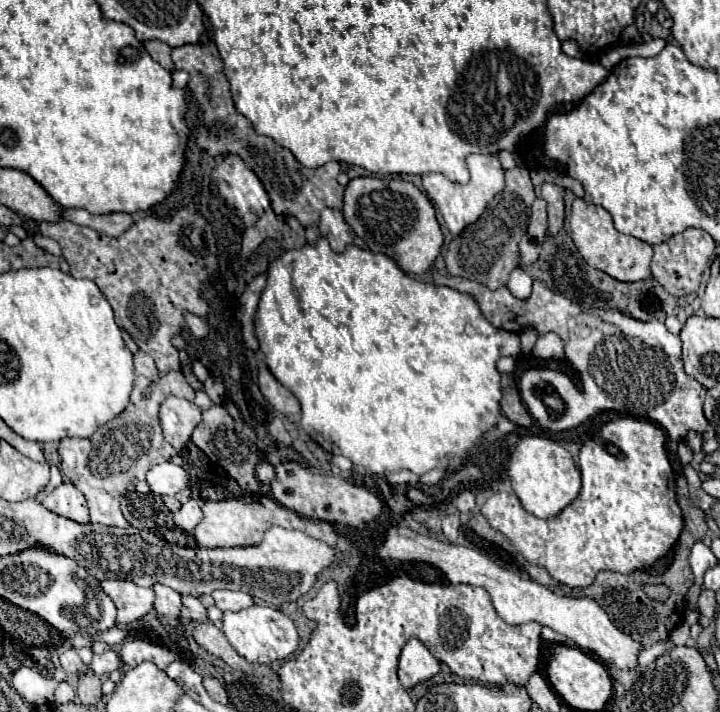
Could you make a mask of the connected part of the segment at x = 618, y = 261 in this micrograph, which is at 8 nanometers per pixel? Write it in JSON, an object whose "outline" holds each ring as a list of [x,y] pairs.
{"outline":[[[576,198],[572,204],[572,216],[570,216],[570,234],[572,240],[586,260],[596,270],[606,272],[608,276],[620,280],[620,282],[638,282],[652,278],[650,276],[650,260],[652,260],[652,246],[634,238],[618,232],[614,228],[612,216],[608,210],[602,206],[586,204],[582,198]]]}

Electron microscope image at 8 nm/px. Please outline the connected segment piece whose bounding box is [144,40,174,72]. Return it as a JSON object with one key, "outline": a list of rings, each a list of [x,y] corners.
{"outline":[[[152,40],[152,42],[146,42],[144,46],[146,46],[146,50],[148,50],[148,54],[150,54],[152,60],[156,60],[158,64],[162,64],[166,70],[174,72],[174,62],[172,62],[172,58],[170,58],[172,48],[170,48],[168,44],[162,44],[162,42],[158,42],[158,40]]]}

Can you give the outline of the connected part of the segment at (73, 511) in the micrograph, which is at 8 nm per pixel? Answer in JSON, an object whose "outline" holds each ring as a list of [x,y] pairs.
{"outline":[[[64,482],[60,484],[50,496],[44,498],[42,502],[50,512],[58,514],[58,516],[64,516],[68,520],[74,520],[74,522],[80,522],[80,524],[86,524],[90,522],[88,520],[88,506],[86,506],[86,498],[84,494],[74,488],[74,484],[70,482]]]}

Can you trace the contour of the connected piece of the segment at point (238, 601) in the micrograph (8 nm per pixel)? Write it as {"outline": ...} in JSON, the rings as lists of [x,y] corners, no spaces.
{"outline":[[[214,590],[212,592],[212,598],[214,598],[214,604],[226,612],[226,610],[242,610],[242,608],[248,608],[250,604],[254,604],[252,596],[246,594],[246,592],[232,592],[232,590]]]}

